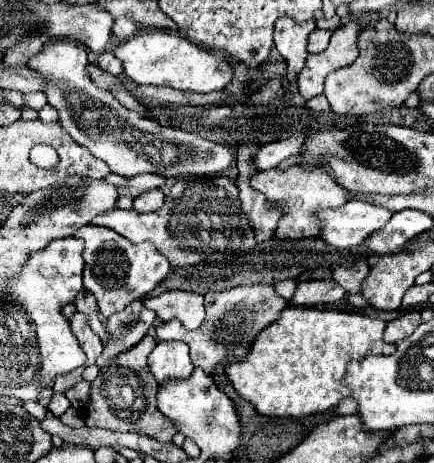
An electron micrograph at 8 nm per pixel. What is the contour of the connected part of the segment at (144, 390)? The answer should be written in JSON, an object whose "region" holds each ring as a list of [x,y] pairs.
{"region":[[[147,335],[131,353],[123,353],[107,367],[99,369],[99,377],[91,383],[89,403],[83,407],[83,419],[87,427],[101,427],[109,431],[125,431],[137,435],[149,435],[161,443],[169,443],[177,433],[177,425],[167,421],[157,409],[157,381],[149,373],[147,355],[157,345],[155,337]]]}

